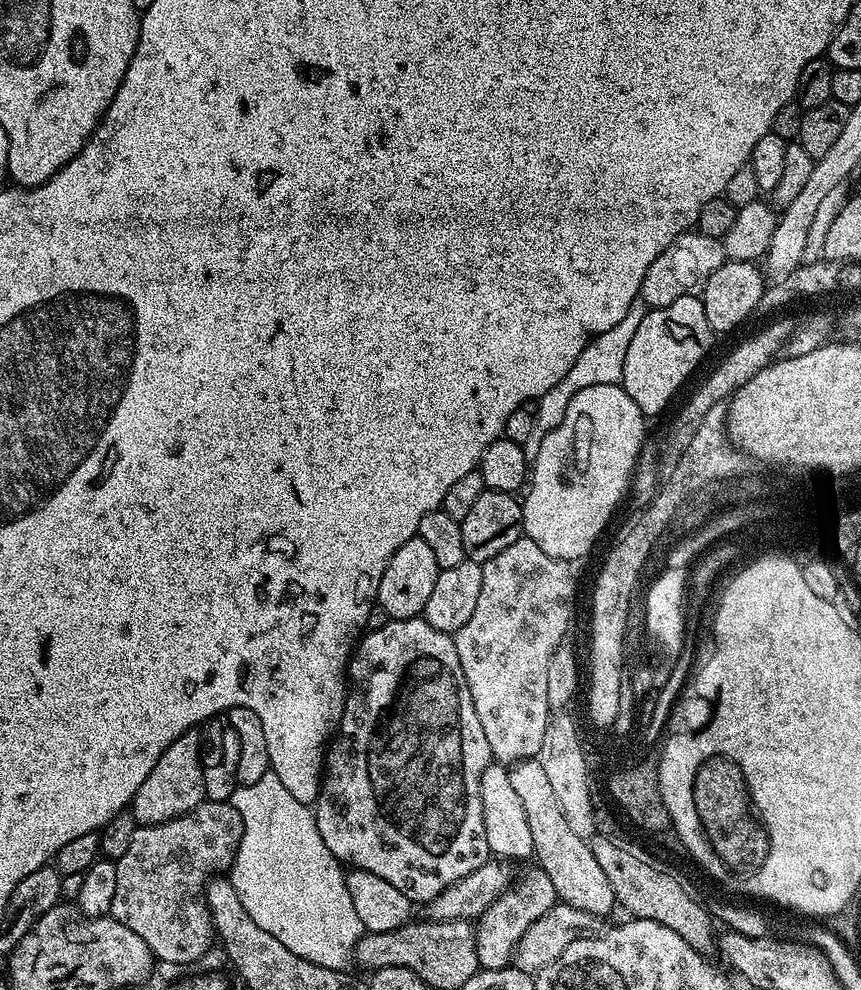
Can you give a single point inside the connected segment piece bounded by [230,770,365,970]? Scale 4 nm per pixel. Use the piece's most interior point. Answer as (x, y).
(292, 886)

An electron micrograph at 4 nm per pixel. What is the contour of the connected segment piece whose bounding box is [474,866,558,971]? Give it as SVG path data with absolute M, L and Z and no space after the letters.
M532 866L519 880L520 877L475 921L478 962L481 969L486 971L509 967L513 963L522 934L526 934L526 930L530 930L530 926L534 926L542 914L546 914L558 903L554 882L550 882L550 878L546 878L538 866Z

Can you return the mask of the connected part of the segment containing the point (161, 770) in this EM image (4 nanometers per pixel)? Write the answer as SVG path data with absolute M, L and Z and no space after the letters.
M193 730L182 734L174 742L170 742L162 758L154 762L154 770L150 770L146 782L138 786L138 794L130 805L130 813L132 812L133 818L137 820L137 825L164 824L194 810L194 806L198 806L200 801L205 799L200 761L201 743L202 736L199 731Z

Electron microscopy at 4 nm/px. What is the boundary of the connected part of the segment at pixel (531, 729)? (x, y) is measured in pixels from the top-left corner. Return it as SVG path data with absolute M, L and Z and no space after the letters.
M521 535L519 540L510 542L502 554L494 554L494 558L480 564L482 591L474 614L470 614L470 622L454 634L458 662L462 662L466 686L470 686L478 722L482 722L493 757L505 766L539 757L542 750L542 737L550 719L546 698L547 664L556 648L565 643L564 635L572 624L572 607L576 604L576 580L568 568L571 567L565 561L546 554L538 542Z

